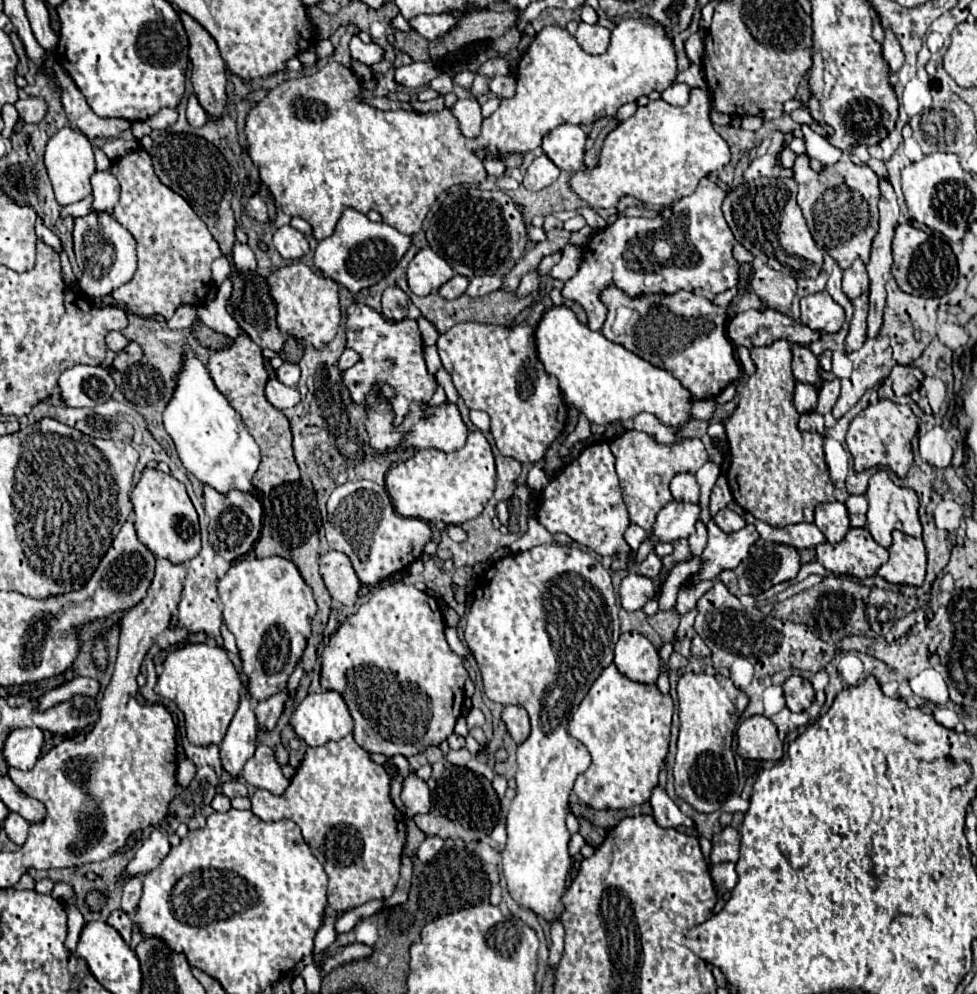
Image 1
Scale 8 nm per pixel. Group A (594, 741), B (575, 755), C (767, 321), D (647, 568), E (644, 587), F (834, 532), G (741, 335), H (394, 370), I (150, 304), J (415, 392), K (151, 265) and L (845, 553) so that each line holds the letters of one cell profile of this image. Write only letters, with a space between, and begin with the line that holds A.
A
B
C G
D
E
F
H J
I K
L

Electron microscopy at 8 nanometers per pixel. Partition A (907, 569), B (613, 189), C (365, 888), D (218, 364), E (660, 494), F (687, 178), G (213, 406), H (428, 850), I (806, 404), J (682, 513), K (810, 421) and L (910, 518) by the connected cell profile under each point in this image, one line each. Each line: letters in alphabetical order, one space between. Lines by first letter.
A
B F
C
D
E
G
H
I
J
K
L

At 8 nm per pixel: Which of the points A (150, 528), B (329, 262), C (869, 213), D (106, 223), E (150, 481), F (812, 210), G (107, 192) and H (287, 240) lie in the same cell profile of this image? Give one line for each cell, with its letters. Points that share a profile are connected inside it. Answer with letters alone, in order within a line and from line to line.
A E
B
C F
D
G
H

